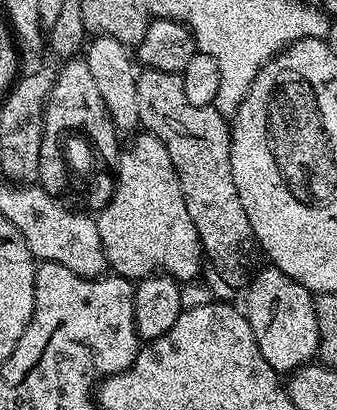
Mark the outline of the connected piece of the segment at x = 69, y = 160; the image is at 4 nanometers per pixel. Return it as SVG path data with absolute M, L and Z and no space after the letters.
M84 59L67 60L60 67L57 81L49 92L49 102L45 105L45 134L40 150L39 184L45 191L54 194L60 193L65 164L77 172L93 172L104 164L112 165L119 156L117 127L111 122L107 106Z

